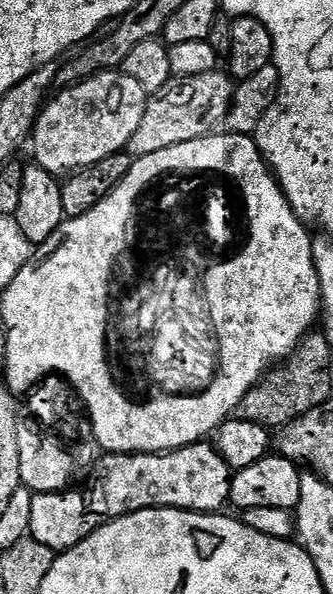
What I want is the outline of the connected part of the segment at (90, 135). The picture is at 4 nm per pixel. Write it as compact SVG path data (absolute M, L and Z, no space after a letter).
M127 71L87 77L69 89L61 89L58 94L38 113L31 130L32 160L58 179L122 152L139 123L143 123L147 91Z

